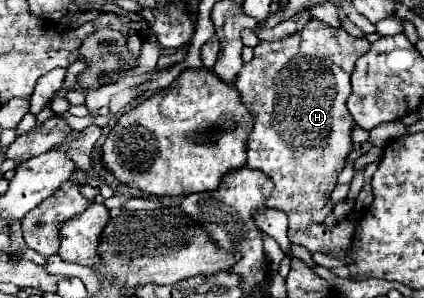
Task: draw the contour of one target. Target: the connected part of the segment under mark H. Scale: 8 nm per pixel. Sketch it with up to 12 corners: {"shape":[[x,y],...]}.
{"shape":[[318,18],[260,42],[236,90],[248,168],[288,238],[338,258],[324,226],[352,150],[346,100],[368,50]]}

